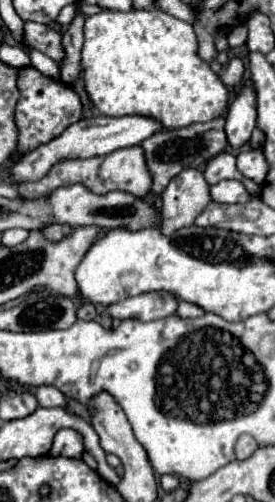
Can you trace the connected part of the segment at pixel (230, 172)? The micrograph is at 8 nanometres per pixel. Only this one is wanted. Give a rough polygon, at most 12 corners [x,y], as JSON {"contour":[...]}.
{"contour":[[221,153],[207,163],[205,179],[217,185],[243,175],[231,153]]}

